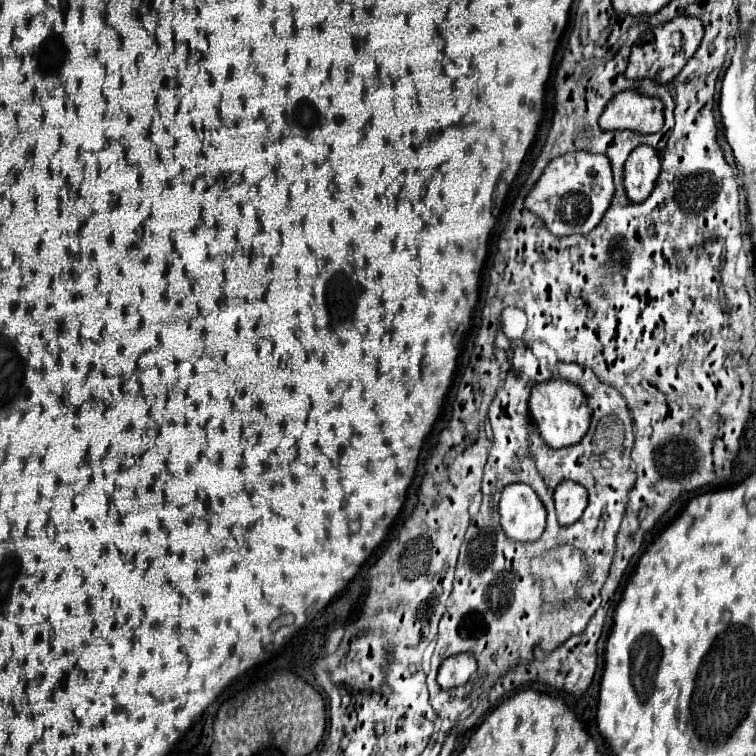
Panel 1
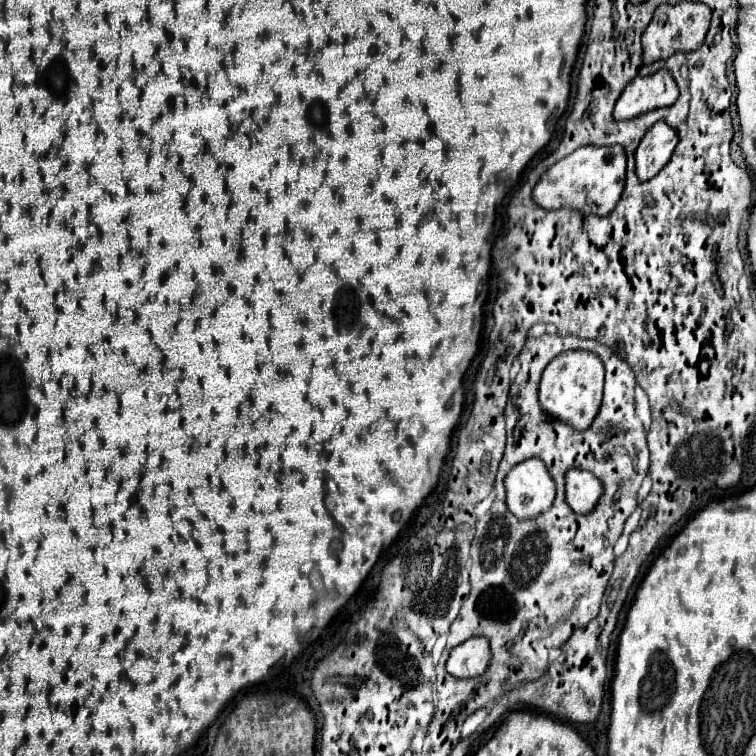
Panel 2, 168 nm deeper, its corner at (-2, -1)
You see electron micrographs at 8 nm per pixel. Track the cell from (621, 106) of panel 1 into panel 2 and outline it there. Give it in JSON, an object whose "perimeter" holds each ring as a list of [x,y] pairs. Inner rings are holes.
{"perimeter":[[[667,69],[631,79],[615,105],[615,119],[635,119],[657,107],[667,107],[679,97],[679,87]]]}

